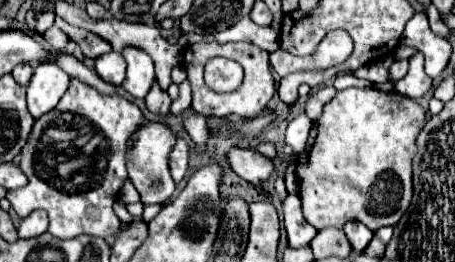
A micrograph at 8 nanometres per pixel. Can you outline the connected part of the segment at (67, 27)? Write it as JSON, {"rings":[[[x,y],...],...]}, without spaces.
{"rings":[[[57,18],[55,20],[55,26],[61,28],[71,40],[77,42],[77,46],[81,48],[81,52],[87,56],[87,58],[97,58],[101,54],[107,54],[111,50],[111,44],[103,38],[99,38],[97,34],[91,34],[91,32],[85,32],[81,28],[75,28],[71,24],[67,24],[65,20]]]}

